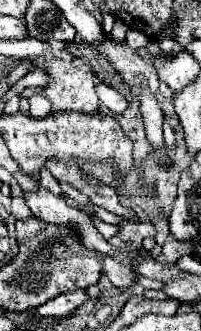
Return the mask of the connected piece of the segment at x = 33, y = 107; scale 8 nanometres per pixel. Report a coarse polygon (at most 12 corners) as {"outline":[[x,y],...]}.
{"outline":[[32,96],[30,115],[43,118],[51,110],[44,96]]}

